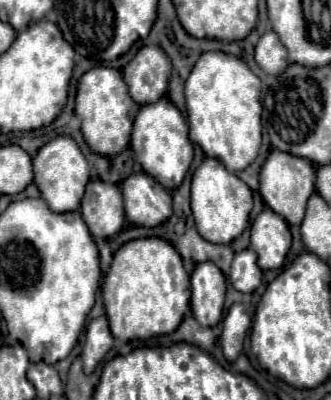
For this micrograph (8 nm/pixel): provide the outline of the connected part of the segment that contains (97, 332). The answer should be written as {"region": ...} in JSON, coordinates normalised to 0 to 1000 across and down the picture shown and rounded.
{"region":[[[320,790],[284,795],[266,810],[260,860],[254,860],[254,875],[248,875],[248,905],[254,905],[254,930],[260,935],[284,930],[284,920],[308,905],[308,895],[338,870],[338,860],[344,860],[344,845],[338,845],[338,835],[326,825]]]}

